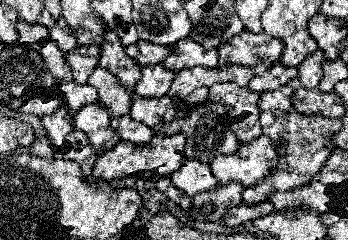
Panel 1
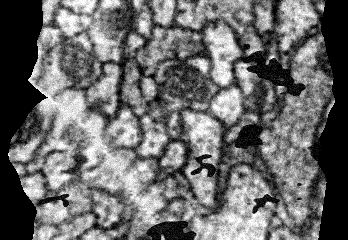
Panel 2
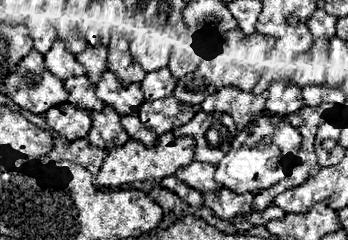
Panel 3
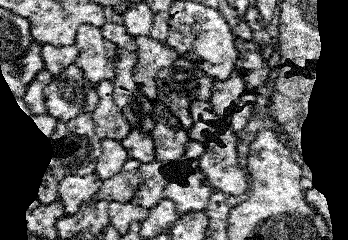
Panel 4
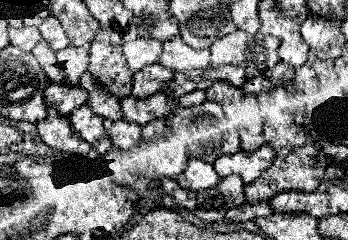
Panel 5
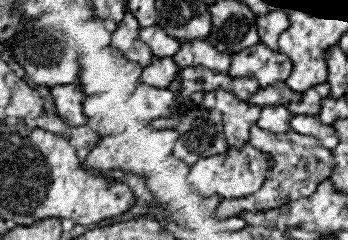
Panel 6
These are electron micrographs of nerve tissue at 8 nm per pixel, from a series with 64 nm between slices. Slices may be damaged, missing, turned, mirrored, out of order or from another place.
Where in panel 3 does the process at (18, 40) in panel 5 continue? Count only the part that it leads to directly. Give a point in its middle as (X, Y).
(43, 36)

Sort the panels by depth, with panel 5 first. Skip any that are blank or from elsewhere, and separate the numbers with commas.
5, 2, 1, 6, 4, 3

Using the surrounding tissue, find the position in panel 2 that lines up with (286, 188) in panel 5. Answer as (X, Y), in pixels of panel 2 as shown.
(253, 20)

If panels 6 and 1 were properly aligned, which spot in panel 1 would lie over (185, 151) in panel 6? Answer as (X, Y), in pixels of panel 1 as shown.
(199, 151)

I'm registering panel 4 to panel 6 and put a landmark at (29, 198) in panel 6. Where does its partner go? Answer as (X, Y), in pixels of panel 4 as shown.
(296, 233)

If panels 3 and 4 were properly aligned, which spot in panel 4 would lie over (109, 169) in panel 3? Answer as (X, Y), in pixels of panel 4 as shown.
(230, 185)

